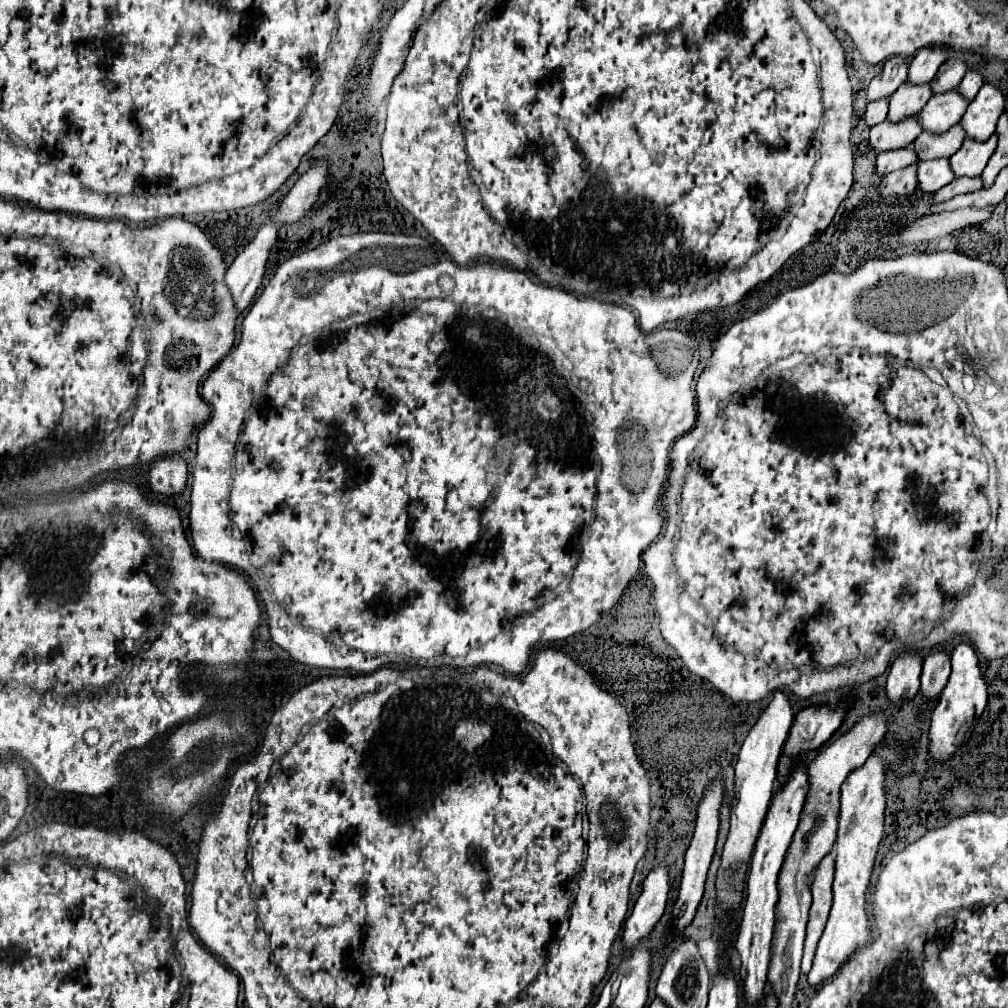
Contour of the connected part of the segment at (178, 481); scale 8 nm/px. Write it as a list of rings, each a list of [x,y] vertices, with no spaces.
[[[178,455],[160,457],[150,469],[150,487],[158,495],[180,495],[186,489],[188,469],[186,461]]]

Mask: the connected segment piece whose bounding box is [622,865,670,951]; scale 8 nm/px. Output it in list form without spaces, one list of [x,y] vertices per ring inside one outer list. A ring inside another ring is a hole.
[[[664,865],[656,867],[650,871],[650,875],[644,881],[642,895],[638,897],[630,917],[624,923],[624,933],[622,933],[622,945],[626,951],[638,945],[644,937],[650,935],[654,925],[660,921],[664,909],[666,909],[666,899],[670,891],[670,881],[668,881],[668,869]]]

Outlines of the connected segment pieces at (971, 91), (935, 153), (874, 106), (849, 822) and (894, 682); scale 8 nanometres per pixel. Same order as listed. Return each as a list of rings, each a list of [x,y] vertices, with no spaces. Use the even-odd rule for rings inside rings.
[[[968,71],[962,79],[962,83],[956,87],[956,91],[966,99],[966,101],[972,101],[976,97],[976,93],[980,91],[980,87],[984,85],[982,81],[982,75],[978,71]]]
[[[954,125],[948,133],[942,135],[932,135],[932,133],[920,133],[918,139],[914,141],[914,151],[920,161],[930,161],[930,159],[940,159],[940,157],[952,157],[964,141],[964,133],[960,125]]]
[[[888,99],[868,103],[868,107],[866,107],[866,115],[864,115],[866,125],[872,127],[872,125],[878,125],[878,123],[886,121],[886,113],[888,113]]]
[[[872,755],[860,769],[852,771],[842,785],[842,807],[840,807],[840,827],[838,839],[834,845],[836,851],[836,877],[834,877],[834,903],[830,909],[830,917],[826,929],[820,937],[812,971],[808,973],[810,985],[820,985],[830,979],[842,963],[858,949],[870,941],[872,929],[866,915],[866,889],[870,883],[874,857],[878,853],[878,845],[882,841],[884,831],[884,775],[886,765],[878,755]]]
[[[902,653],[894,659],[886,683],[886,695],[894,705],[914,699],[920,689],[920,671],[922,657],[918,653]]]

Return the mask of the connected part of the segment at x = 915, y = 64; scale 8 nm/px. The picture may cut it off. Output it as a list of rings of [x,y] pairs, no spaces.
[[[926,47],[914,55],[908,67],[908,83],[920,85],[932,81],[938,67],[944,63],[944,49],[942,47]]]

